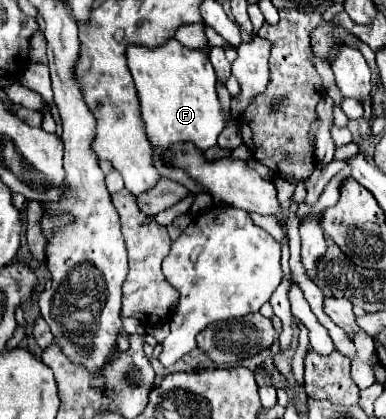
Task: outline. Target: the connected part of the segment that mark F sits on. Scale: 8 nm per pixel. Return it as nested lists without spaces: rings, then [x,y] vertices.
[[[169,40],[159,48],[129,44],[127,66],[135,80],[141,120],[153,148],[167,150],[171,144],[191,142],[205,152],[217,144],[217,136],[227,128],[227,124],[235,122],[233,112],[221,108],[215,90],[217,76],[203,52],[189,50],[177,40]]]

